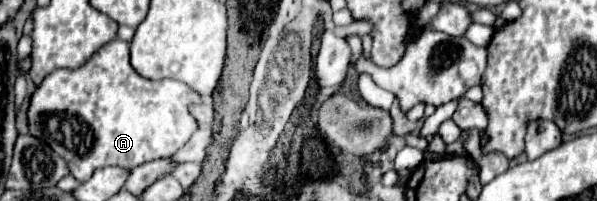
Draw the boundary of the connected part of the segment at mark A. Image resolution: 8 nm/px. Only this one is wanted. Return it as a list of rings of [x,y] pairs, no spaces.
[[[114,39],[102,45],[82,67],[56,69],[32,93],[26,119],[32,137],[46,141],[66,159],[78,181],[88,181],[96,169],[124,167],[172,157],[198,129],[190,105],[202,103],[186,83],[174,79],[144,79],[132,65],[128,43]]]

